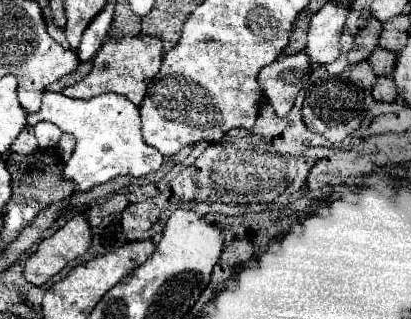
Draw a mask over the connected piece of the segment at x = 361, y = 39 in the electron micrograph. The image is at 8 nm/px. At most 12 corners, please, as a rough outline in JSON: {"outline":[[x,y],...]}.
{"outline":[[381,22],[355,36],[347,52],[351,64],[363,62],[379,46]]}

